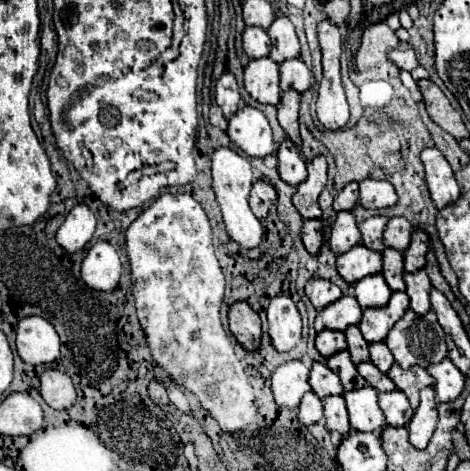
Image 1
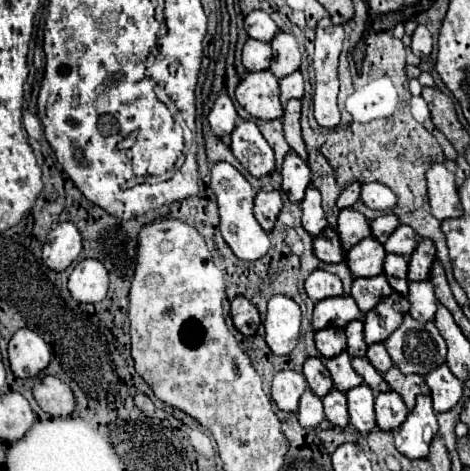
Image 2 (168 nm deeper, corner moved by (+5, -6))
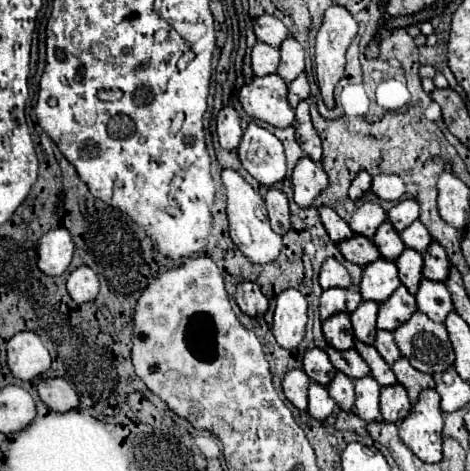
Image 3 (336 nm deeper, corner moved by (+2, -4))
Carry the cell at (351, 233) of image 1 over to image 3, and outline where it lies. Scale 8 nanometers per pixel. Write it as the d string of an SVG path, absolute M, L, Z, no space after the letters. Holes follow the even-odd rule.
M368 202L368 204L362 204L356 208L356 212L352 214L352 218L348 220L348 226L352 228L352 232L360 234L360 236L368 236L372 238L374 232L378 230L378 226L386 220L386 212L374 204L374 202Z

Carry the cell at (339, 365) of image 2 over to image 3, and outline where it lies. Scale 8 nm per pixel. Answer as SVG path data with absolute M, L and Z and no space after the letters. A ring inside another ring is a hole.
M328 346L328 348L326 348L326 354L328 354L332 366L334 366L338 372L346 374L348 378L352 378L352 380L364 378L364 376L370 374L368 364L358 356L358 352L356 352L354 348L344 350L344 352L338 352L338 350L334 350L334 348Z

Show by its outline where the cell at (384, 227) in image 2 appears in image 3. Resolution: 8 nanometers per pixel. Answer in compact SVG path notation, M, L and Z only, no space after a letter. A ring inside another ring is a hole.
M408 198L408 200L400 200L400 202L398 202L394 208L390 208L386 214L388 214L388 222L390 222L398 232L402 232L406 226L410 226L410 224L418 218L420 206L418 206L416 200Z

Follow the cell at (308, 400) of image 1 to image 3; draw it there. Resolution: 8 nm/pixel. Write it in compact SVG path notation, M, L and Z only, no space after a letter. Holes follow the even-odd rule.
M310 382L310 390L308 390L308 414L318 420L324 422L332 410L334 410L334 400L328 396L328 388L318 384L318 382Z

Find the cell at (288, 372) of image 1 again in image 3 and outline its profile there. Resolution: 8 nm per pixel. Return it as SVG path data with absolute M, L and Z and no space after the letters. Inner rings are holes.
M288 370L282 380L284 396L298 410L306 410L306 406L308 406L308 386L310 386L310 378L304 370Z

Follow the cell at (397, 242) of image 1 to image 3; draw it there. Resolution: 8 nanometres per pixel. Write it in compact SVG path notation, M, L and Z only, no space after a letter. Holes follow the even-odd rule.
M420 220L412 222L404 232L400 232L400 238L404 240L404 246L406 246L406 248L416 248L416 250L422 252L422 254L426 252L428 244L432 242L428 230L424 228L424 224L422 224Z

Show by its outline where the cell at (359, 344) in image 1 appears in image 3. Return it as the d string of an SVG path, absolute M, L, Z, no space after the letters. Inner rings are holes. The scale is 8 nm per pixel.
M362 302L356 312L352 312L352 328L354 328L354 336L356 340L364 342L364 344L374 344L376 338L376 310L378 304L376 302Z

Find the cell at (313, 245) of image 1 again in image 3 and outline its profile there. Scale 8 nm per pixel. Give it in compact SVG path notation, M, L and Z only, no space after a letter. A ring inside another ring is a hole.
M354 234L348 240L338 242L338 250L342 252L342 256L348 262L354 262L354 264L358 264L362 268L380 258L380 252L372 244L372 240L370 238L364 238L364 236L358 236L358 234Z

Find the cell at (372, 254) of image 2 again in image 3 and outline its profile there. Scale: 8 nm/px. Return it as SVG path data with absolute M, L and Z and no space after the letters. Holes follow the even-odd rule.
M384 222L384 224L378 228L378 232L374 234L372 242L376 244L380 256L382 256L384 260L392 260L392 262L394 262L394 260L402 254L402 250L406 248L406 246L402 244L402 240L400 240L400 234L394 230L394 226L392 226L390 222Z

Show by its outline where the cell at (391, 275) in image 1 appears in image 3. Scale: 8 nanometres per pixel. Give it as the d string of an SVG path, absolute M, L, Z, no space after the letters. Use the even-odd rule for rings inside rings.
M406 248L406 250L398 256L396 266L398 266L400 282L408 288L410 294L416 294L416 292L418 292L418 284L420 284L420 280L422 280L422 254L416 252L416 250Z

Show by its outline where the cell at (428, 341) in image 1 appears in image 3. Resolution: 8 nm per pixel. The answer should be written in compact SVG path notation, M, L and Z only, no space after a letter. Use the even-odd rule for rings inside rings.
M414 312L408 322L396 328L394 340L402 356L424 374L444 372L454 364L454 350L446 326L432 322L422 312Z

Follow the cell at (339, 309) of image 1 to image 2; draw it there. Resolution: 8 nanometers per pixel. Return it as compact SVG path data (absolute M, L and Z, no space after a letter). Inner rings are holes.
M335 296L325 298L315 304L313 312L313 328L323 330L329 326L347 326L353 318L363 318L361 310L357 308L355 300L351 296Z

